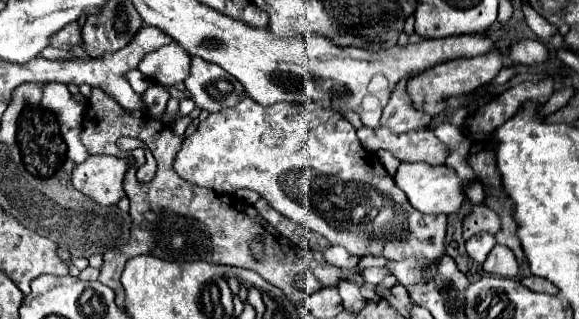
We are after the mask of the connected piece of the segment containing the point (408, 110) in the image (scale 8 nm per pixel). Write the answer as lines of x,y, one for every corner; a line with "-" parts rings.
406,78
400,80
398,86
394,88
394,94
380,118
380,126
390,128
394,134
402,134
414,128
424,128
432,122
432,116
414,110
410,98
404,92
404,86
406,86

